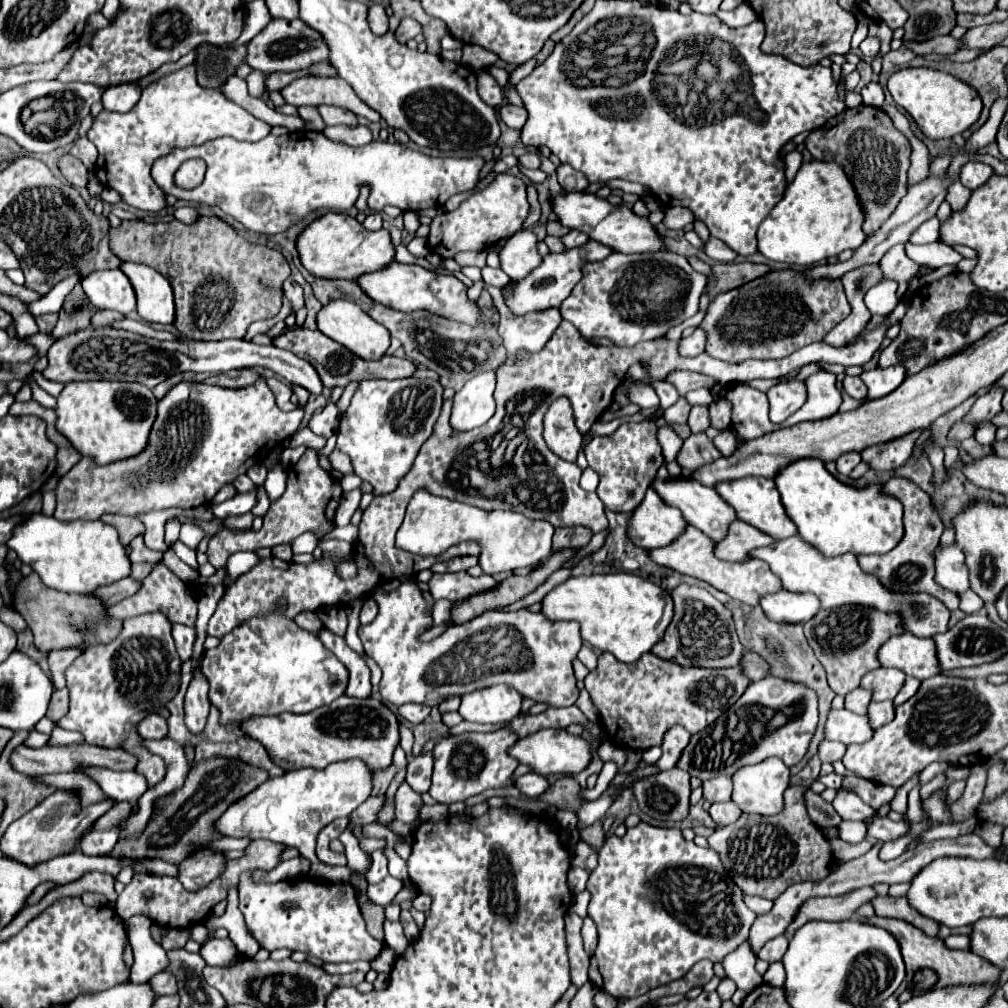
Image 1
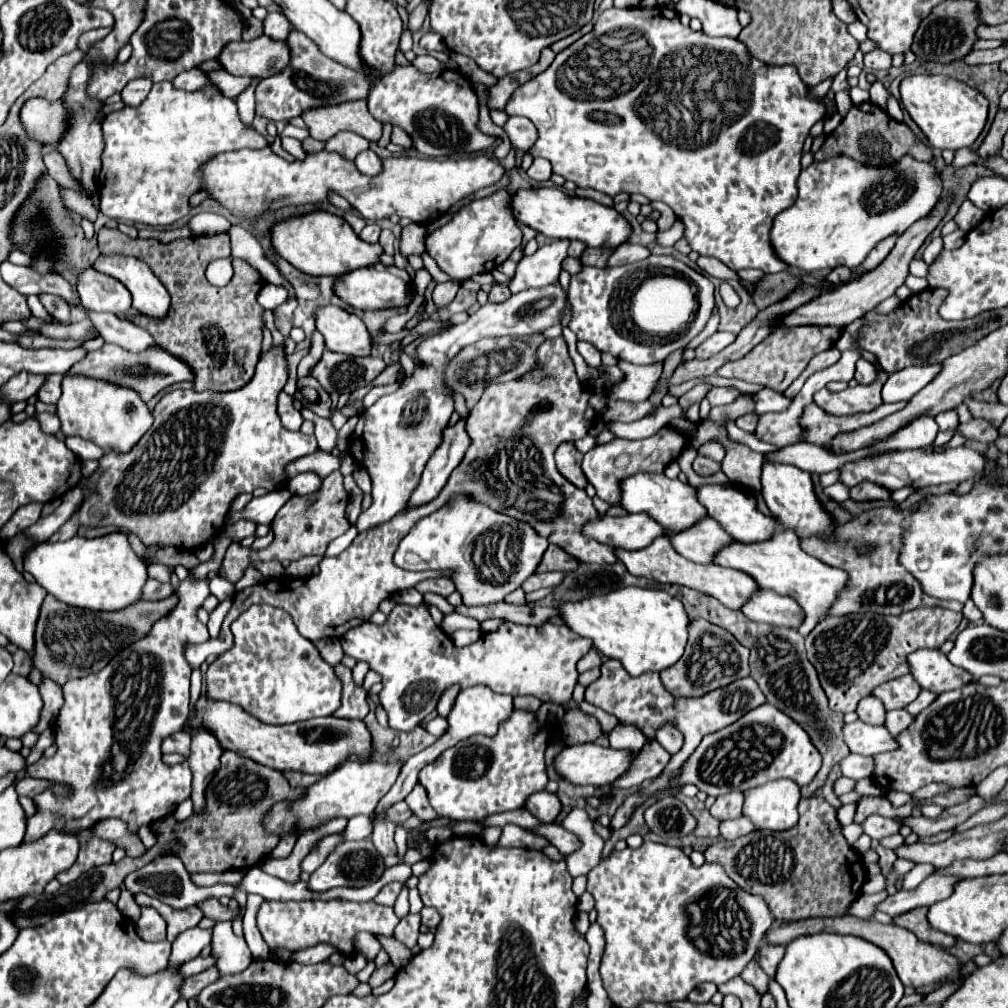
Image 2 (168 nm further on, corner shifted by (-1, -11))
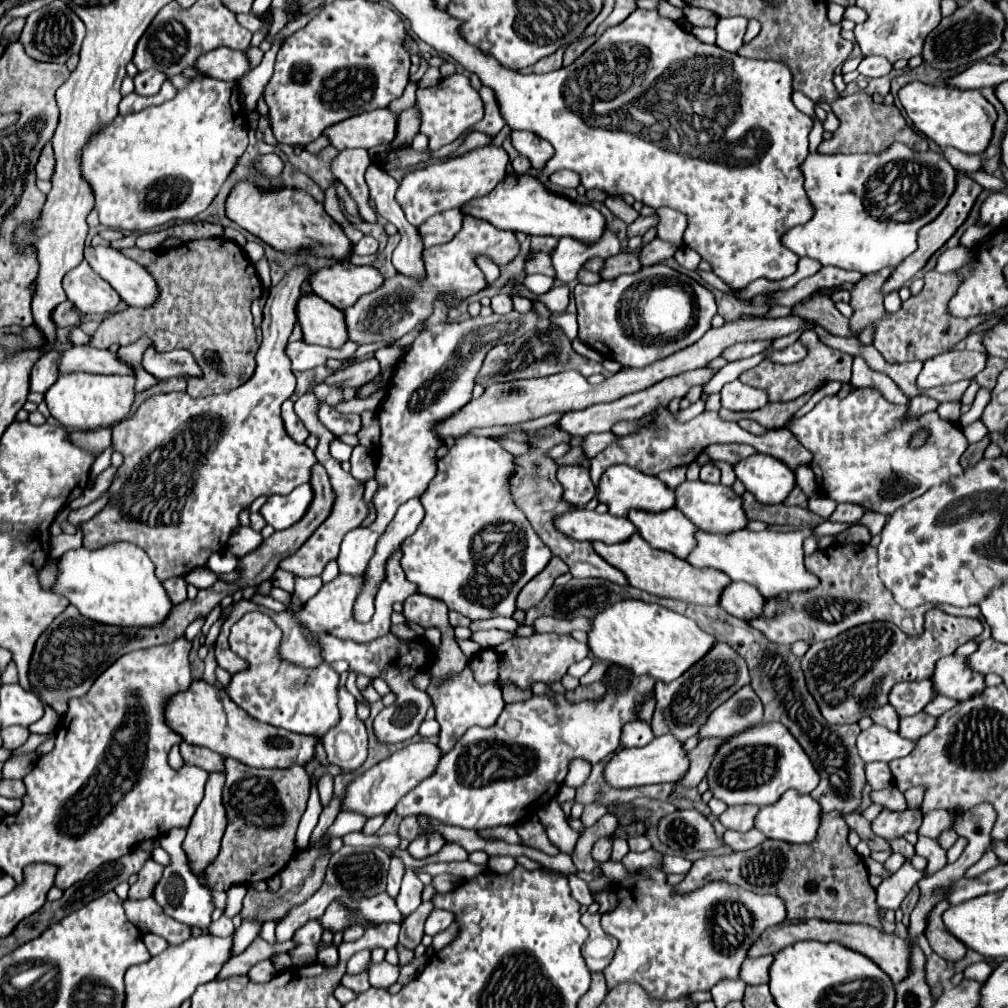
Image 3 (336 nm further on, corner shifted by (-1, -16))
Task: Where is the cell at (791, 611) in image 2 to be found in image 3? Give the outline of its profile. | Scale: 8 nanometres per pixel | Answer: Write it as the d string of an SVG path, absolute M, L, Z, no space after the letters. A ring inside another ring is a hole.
M733 582L723 590L721 596L721 606L735 618L751 622L757 616L763 616L763 606L767 600L755 590L751 584L743 582Z

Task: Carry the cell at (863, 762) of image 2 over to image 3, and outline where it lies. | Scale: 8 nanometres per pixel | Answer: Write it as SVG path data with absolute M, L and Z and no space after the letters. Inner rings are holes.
M869 762L865 764L865 778L873 790L881 790L891 784L891 770L885 762Z

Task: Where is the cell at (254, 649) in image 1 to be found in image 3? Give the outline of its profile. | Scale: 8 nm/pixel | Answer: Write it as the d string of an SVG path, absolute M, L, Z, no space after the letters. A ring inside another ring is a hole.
M247 612L237 624L233 624L229 636L231 650L247 660L249 666L243 672L231 676L225 692L239 708L259 722L321 738L331 726L339 722L339 674L329 664L321 664L319 668L301 668L285 660L279 650L281 642L281 628L271 620L271 616L263 612Z

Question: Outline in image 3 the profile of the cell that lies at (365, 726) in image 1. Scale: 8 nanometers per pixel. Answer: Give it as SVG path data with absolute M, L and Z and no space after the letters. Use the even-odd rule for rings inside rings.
M193 680L187 692L173 696L171 702L167 702L165 716L171 728L179 732L185 742L205 746L223 758L231 756L251 768L291 768L293 764L303 766L315 758L315 748L319 742L315 736L295 734L251 718L231 698L227 698L225 690L203 680Z

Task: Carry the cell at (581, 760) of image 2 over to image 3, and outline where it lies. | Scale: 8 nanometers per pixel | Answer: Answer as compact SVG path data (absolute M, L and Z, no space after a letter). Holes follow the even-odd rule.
M671 734L653 738L647 746L641 748L621 748L615 756L605 764L603 778L611 788L633 788L643 784L673 784L687 770L687 754L681 748L681 742Z

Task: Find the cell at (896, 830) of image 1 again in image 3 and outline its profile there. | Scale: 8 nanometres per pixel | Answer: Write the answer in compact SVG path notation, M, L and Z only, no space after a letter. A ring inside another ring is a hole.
M987 850L979 862L975 862L971 868L967 868L965 876L979 876L979 872L987 872L989 868L995 868L999 864L1001 864L1001 860L997 858L997 854L991 852L991 850Z

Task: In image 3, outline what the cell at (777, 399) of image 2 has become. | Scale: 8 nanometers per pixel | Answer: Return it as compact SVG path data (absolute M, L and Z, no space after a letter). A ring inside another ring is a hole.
M739 380L725 384L721 390L721 406L727 410L735 410L735 412L759 410L767 404L769 404L767 392L753 386L745 386Z

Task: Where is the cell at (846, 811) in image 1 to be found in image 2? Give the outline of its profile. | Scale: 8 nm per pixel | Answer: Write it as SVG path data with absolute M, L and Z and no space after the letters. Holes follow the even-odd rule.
M869 815L867 821L863 823L863 831L871 839L877 839L877 841L881 841L883 837L899 833L899 829L901 829L901 825L895 819L885 819L881 815Z

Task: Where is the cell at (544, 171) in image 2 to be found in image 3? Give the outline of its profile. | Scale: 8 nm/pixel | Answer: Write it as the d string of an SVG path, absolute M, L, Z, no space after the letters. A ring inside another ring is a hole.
M559 170L559 172L553 172L549 176L549 182L557 184L557 186L565 186L565 188L577 188L579 176L575 176L573 172L567 172L567 170Z

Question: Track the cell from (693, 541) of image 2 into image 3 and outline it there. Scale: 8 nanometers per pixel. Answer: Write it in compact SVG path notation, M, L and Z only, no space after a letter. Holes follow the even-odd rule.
M671 508L667 512L651 514L651 512L631 512L627 516L639 530L639 534L657 550L665 550L675 554L681 560L687 560L687 556L697 546L697 526L683 516L677 508Z

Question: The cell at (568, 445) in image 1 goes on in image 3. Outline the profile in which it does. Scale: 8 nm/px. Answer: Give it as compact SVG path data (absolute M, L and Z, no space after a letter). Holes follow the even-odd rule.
M561 466L557 470L557 478L565 488L565 500L577 508L583 508L597 494L587 466Z

